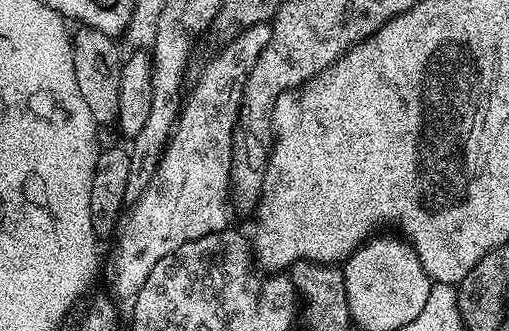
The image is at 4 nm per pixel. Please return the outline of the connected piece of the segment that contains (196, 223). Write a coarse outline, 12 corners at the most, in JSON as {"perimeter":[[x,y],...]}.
{"perimeter":[[256,24],[188,93],[116,233],[136,297],[179,246],[230,227],[233,131],[271,42]]}

